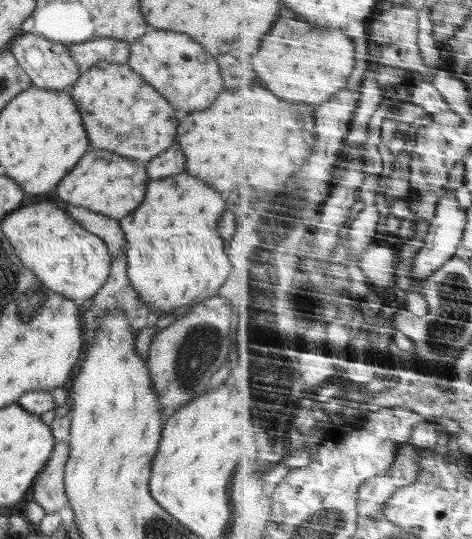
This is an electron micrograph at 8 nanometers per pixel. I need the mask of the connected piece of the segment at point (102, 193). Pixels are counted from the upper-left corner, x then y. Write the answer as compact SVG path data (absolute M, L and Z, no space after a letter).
M95 150L95 152L85 154L77 162L77 166L61 179L56 186L56 198L67 204L81 206L91 212L121 220L142 203L148 181L145 165L115 152L107 152L107 150L97 152Z

